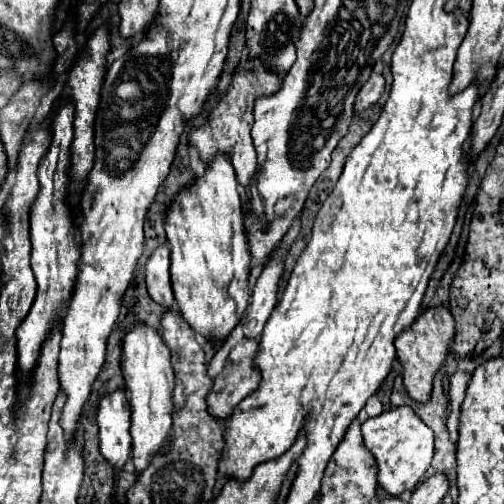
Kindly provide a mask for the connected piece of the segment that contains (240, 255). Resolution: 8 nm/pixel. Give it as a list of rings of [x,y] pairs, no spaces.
[[[226,158],[210,162],[204,178],[196,180],[174,198],[166,214],[166,236],[170,250],[168,246],[158,246],[146,264],[148,294],[166,310],[174,306],[176,298],[180,316],[196,334],[200,334],[206,342],[224,342],[226,336],[240,324],[242,314],[248,308],[252,260],[236,174]]]

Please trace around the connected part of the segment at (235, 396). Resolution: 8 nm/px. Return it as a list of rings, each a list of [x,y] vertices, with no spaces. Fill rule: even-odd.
[[[244,338],[230,350],[224,370],[216,376],[214,388],[208,396],[208,410],[216,418],[226,418],[234,412],[238,402],[254,392],[260,384],[260,370],[254,368],[258,354],[258,340]]]

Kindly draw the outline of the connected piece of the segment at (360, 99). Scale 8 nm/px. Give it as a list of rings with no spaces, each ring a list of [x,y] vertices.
[[[372,74],[368,78],[368,82],[362,86],[362,90],[358,92],[356,102],[354,102],[354,110],[362,112],[362,110],[370,108],[372,104],[376,104],[380,100],[382,94],[384,94],[384,78],[382,78],[382,74]]]

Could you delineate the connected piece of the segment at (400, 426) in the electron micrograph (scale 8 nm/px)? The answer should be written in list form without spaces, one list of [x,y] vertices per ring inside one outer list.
[[[396,406],[362,424],[362,438],[366,450],[374,456],[378,468],[378,484],[392,496],[412,490],[434,458],[434,432],[426,426],[410,406]]]

